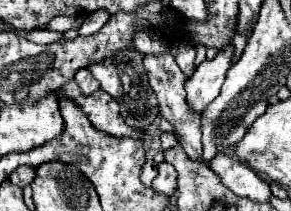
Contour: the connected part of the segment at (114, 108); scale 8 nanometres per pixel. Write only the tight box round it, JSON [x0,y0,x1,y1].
[58,81,142,139]

